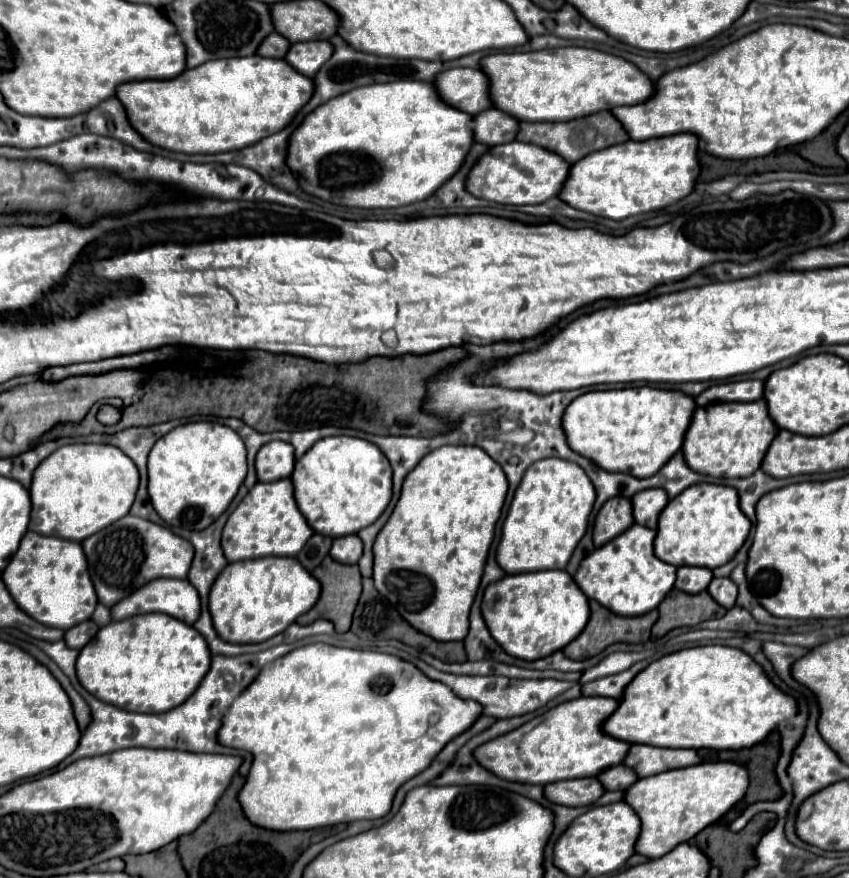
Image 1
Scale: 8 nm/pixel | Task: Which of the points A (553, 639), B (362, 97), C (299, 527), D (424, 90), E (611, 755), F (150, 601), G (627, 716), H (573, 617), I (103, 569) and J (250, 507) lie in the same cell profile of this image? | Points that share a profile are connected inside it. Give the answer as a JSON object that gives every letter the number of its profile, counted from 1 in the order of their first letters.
{"A":1,"B":2,"C":3,"D":2,"E":4,"F":5,"G":6,"H":1,"I":7,"J":3}

